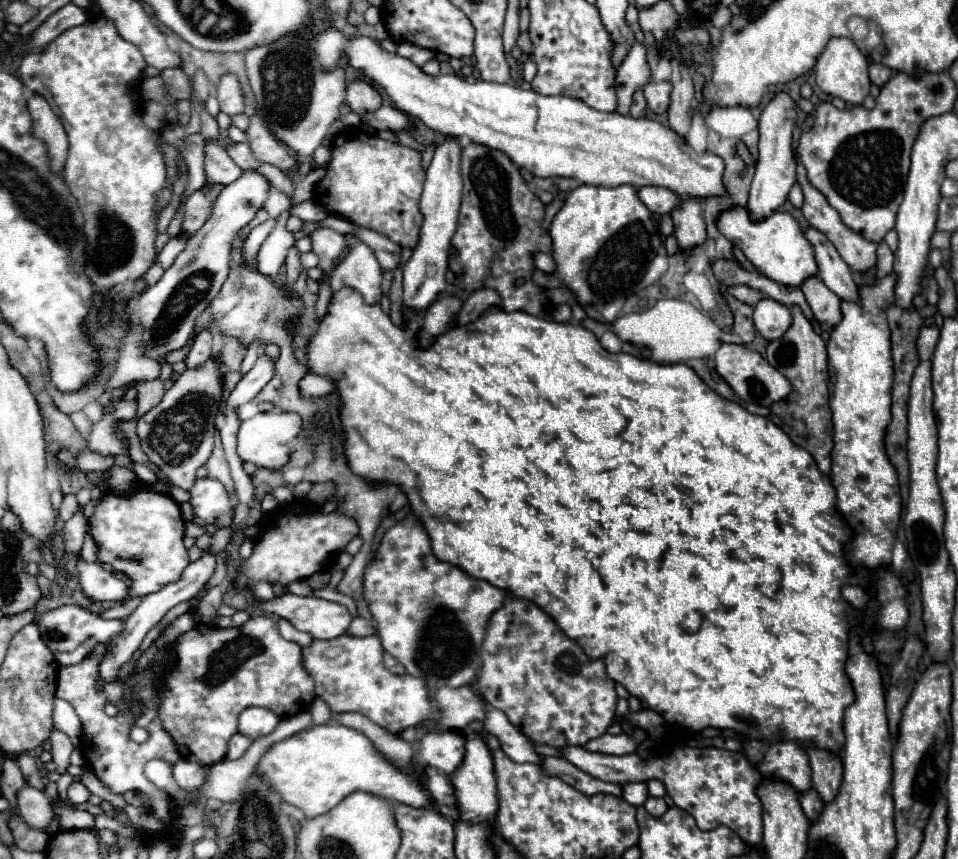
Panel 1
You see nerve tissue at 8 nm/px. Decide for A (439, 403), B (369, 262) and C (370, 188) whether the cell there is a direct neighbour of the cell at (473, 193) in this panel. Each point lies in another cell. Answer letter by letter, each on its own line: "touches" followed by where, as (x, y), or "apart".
A: touches (522, 311)
B: apart
C: apart

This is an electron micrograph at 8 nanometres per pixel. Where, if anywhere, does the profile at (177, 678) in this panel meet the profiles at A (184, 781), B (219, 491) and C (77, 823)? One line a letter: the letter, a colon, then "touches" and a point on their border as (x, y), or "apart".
A: touches (192, 761)
B: apart
C: apart

